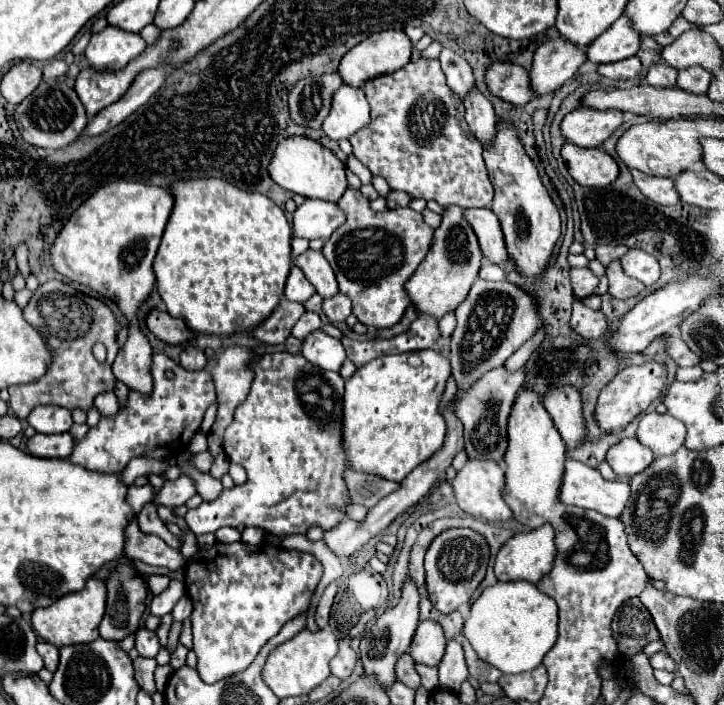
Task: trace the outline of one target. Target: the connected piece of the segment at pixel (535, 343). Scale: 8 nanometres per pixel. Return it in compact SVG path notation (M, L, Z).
M539 330L539 332L535 332L535 336L533 338L529 338L507 362L505 362L505 366L509 368L509 370L517 370L517 368L521 368L523 364L525 364L525 360L529 360L529 356L539 348L539 344L543 344L543 340L545 340L545 332L543 330Z

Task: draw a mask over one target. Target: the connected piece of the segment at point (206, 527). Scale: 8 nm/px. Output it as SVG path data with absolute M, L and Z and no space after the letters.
M275 352L275 354L261 356L253 364L253 372L255 372L255 380L251 384L251 390L249 390L245 402L235 408L233 422L225 430L227 440L223 440L225 454L229 456L231 462L241 464L247 470L247 480L241 486L233 486L231 490L223 490L219 498L211 500L211 502L203 502L195 510L189 510L187 516L185 516L185 522L193 530L195 536L201 536L201 534L207 534L207 532L215 532L215 530L219 530L223 526L235 526L235 528L239 528L239 526L257 526L257 528L263 528L265 532L275 534L275 536L305 534L315 524L319 524L325 530L329 530L335 524L339 524L341 520L345 520L345 514L341 510L349 504L349 492L347 492L345 482L343 482L343 472L347 468L345 468L345 458L343 458L343 452L341 452L341 416L343 416L343 384L345 382L343 382L343 378L337 372L329 372L329 370L317 368L315 364L311 364L309 360L305 360L301 354L289 354L289 352Z

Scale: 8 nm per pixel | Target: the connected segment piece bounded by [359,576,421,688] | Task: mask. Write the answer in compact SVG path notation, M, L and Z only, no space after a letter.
M407 576L403 582L403 588L401 588L399 604L393 608L387 608L381 616L377 616L377 620L371 622L361 636L361 652L359 654L361 654L363 668L367 674L375 674L383 688L387 688L387 684L393 684L395 662L403 652L407 652L407 648L413 640L413 634L419 624L419 602L421 602L419 590L417 590L413 578Z

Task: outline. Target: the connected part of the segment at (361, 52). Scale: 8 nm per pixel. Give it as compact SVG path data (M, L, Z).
M385 30L385 32L377 32L369 38L365 38L361 44L353 46L339 64L339 74L343 78L345 84L353 84L353 86L363 86L367 80L377 78L381 74L391 74L399 68L403 68L409 58L411 58L411 40L407 38L407 34L403 30Z

